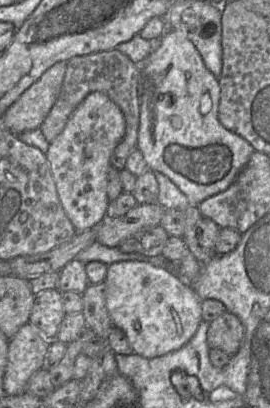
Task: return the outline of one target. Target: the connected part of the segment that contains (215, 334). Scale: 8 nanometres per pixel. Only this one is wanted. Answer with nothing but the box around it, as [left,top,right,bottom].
[207,311,244,358]

